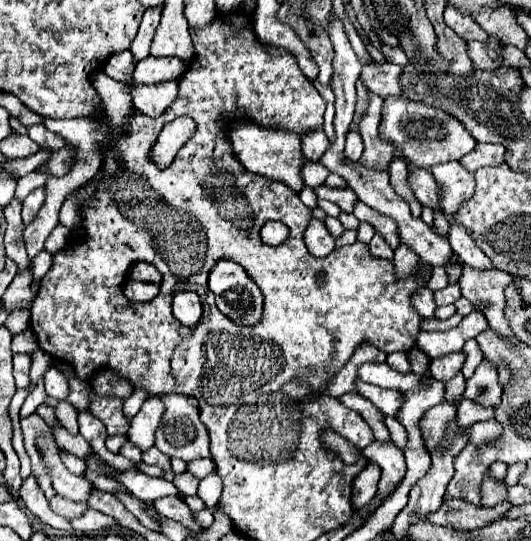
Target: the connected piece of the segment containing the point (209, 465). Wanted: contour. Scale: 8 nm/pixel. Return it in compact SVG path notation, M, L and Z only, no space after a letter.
M201 458L201 460L189 462L189 464L187 464L187 470L189 470L195 478L203 480L205 476L209 476L209 474L215 470L215 464L213 464L211 458Z

